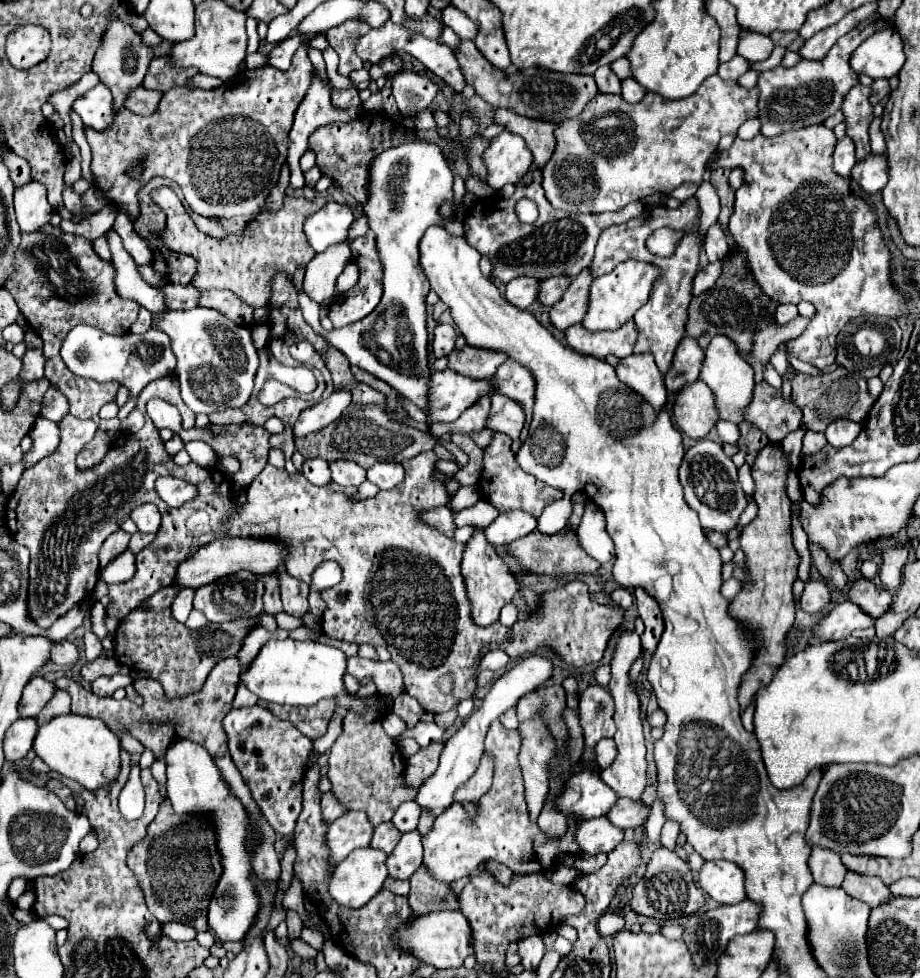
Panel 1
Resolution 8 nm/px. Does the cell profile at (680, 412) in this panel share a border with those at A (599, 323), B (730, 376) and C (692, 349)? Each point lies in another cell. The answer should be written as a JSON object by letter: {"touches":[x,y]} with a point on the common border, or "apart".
{"A":"apart","B":{"touches":[713,396]},"C":{"touches":[687,384]}}

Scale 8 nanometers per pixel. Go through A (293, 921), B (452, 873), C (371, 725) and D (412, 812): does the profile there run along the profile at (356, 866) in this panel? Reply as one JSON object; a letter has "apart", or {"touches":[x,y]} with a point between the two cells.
{"A":"apart","B":"apart","C":"apart","D":"apart"}

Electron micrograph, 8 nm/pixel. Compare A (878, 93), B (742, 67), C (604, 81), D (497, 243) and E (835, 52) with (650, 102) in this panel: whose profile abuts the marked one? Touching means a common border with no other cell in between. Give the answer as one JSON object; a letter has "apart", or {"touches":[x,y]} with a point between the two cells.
{"A":"apart","B":{"touches":[724,79]},"C":{"touches":[610,93]},"D":{"touches":[582,212]},"E":{"touches":[758,100]}}

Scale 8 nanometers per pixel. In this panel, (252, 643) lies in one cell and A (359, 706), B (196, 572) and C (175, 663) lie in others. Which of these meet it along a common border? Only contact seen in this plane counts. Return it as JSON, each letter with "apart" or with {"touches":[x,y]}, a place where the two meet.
{"A":{"touches":[261,646]},"B":"apart","C":{"touches":[245,638]}}

